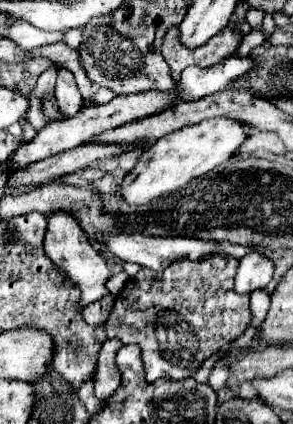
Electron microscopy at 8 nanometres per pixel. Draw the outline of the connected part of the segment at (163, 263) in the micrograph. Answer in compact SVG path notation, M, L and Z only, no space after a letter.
M104 234L104 248L122 262L134 262L154 272L162 272L166 266L170 266L180 258L202 258L206 254L216 252L216 248L210 248L196 238L180 238L180 236L160 238L160 236L144 236L144 234Z

